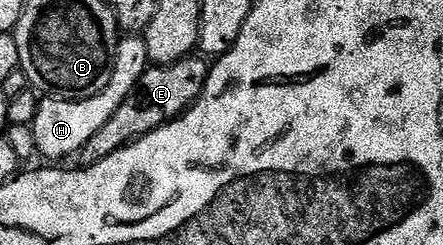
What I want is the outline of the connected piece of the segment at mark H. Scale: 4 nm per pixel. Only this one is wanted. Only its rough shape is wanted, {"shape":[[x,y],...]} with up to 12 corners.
{"shape":[[127,37],[109,85],[88,99],[40,98],[31,132],[42,158],[70,160],[147,72]]}

